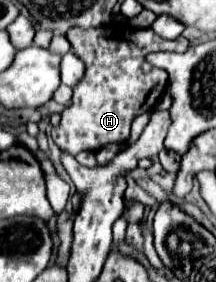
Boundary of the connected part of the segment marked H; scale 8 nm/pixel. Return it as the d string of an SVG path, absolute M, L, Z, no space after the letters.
M122 22L88 30L72 28L66 36L72 44L72 52L84 60L86 74L84 82L76 86L70 106L64 108L60 126L52 128L52 140L60 150L72 156L84 150L98 152L110 142L124 142L130 136L132 120L142 114L146 106L156 106L152 98L160 99L168 81L168 73L150 66L144 56L150 50L184 52L188 48L188 40L184 36L176 40L164 40L150 28L138 30Z

